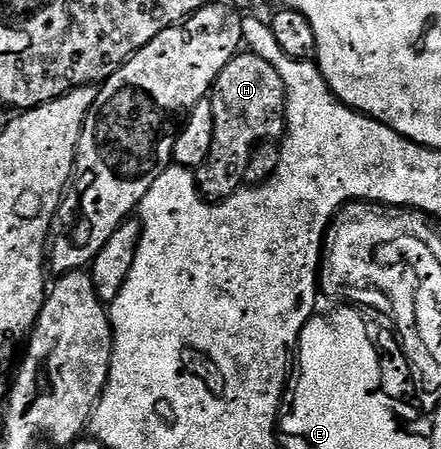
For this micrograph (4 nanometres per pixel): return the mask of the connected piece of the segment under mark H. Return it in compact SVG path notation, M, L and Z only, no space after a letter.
M239 52L234 59L226 65L224 72L214 82L214 88L208 95L208 101L212 104L212 120L214 131L212 132L212 152L208 152L208 160L197 167L196 177L198 180L198 193L207 200L225 200L232 194L237 194L243 185L248 160L255 146L263 140L278 140L285 135L286 129L286 85L268 64L260 56L249 52Z

